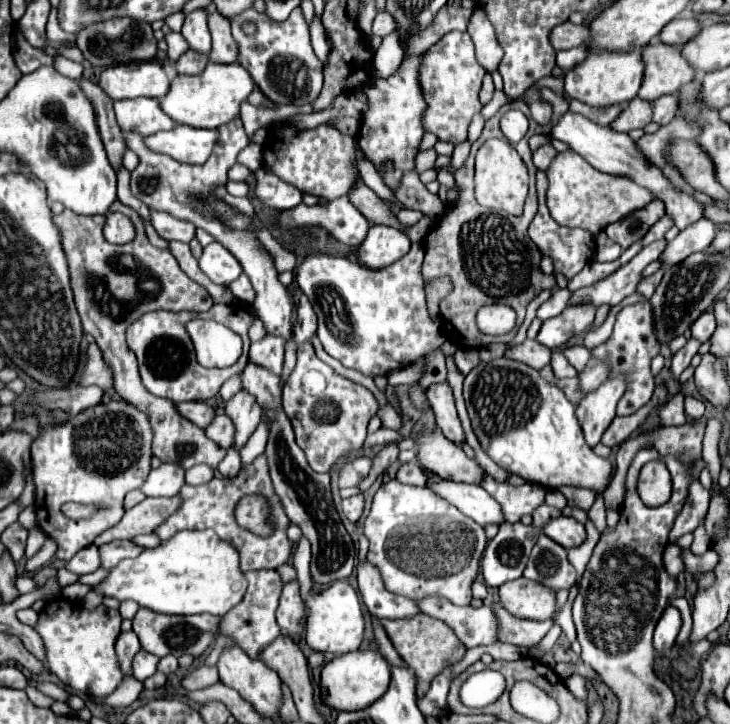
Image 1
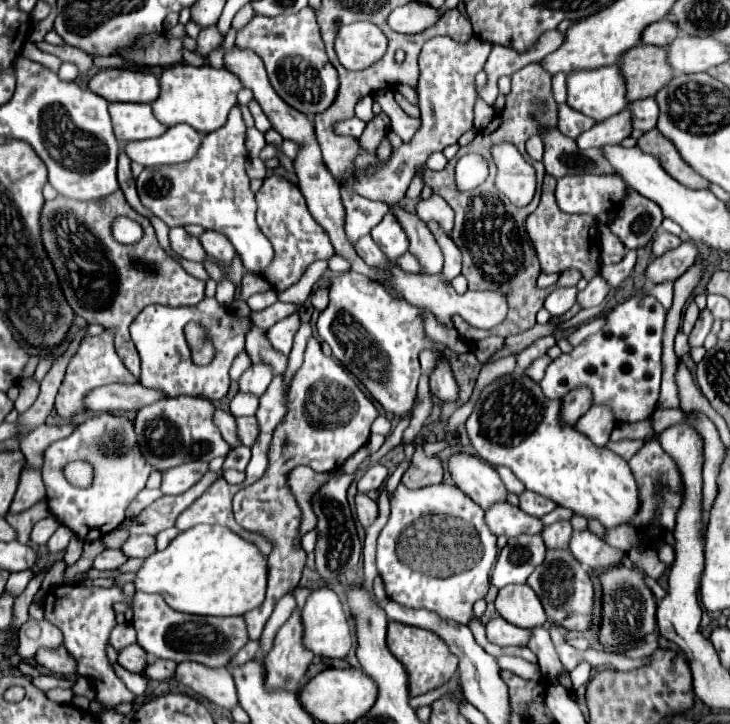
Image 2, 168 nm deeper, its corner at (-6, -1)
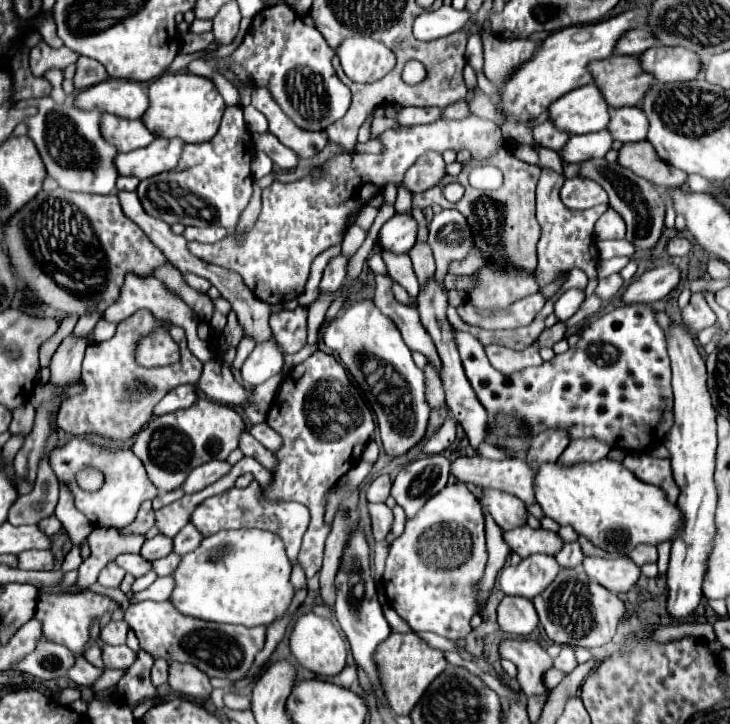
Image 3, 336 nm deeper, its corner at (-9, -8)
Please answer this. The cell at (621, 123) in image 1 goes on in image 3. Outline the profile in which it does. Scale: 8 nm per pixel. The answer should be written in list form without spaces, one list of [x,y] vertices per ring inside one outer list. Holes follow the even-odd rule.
[[[607,130],[593,132],[593,134],[581,134],[571,136],[567,144],[561,148],[559,156],[563,162],[585,162],[591,158],[603,158],[611,148],[611,134]]]

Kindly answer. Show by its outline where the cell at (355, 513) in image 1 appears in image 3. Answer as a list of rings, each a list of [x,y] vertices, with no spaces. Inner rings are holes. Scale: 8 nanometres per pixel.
[[[369,504],[369,514],[371,514],[371,526],[373,526],[373,536],[375,540],[383,540],[393,524],[393,512],[387,504]]]

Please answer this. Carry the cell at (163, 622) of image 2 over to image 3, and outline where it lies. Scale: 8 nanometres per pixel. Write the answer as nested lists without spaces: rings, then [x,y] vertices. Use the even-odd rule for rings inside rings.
[[[143,600],[143,602],[129,604],[125,612],[125,620],[135,632],[135,636],[139,638],[141,648],[147,650],[153,658],[165,658],[169,662],[171,660],[191,662],[199,670],[203,670],[209,678],[213,676],[229,678],[229,680],[243,678],[251,670],[257,652],[261,652],[265,644],[265,626],[245,628],[245,626],[217,624],[217,622],[191,618],[179,614],[169,600],[167,602]]]

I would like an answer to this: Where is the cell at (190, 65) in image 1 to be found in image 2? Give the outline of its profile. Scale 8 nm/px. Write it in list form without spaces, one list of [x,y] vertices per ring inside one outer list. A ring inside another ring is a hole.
[[[214,25],[214,27],[206,27],[206,29],[200,31],[200,35],[198,35],[198,39],[196,39],[196,51],[194,51],[194,53],[198,53],[200,57],[206,59],[206,55],[208,55],[220,41],[222,41],[222,35],[218,33],[216,25]]]

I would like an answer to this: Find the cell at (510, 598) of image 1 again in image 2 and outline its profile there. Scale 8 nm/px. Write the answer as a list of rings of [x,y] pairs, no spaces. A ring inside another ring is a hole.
[[[508,585],[498,591],[496,597],[496,609],[498,613],[512,625],[516,627],[526,627],[532,629],[536,625],[546,623],[544,607],[532,587],[524,585]]]

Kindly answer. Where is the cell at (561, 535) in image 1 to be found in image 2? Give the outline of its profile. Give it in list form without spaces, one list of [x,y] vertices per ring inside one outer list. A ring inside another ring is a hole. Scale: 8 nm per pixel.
[[[588,529],[586,531],[574,531],[572,539],[568,543],[568,549],[584,567],[590,567],[596,571],[612,567],[612,565],[620,563],[620,559],[622,559],[620,549],[606,545],[598,535],[594,535]]]

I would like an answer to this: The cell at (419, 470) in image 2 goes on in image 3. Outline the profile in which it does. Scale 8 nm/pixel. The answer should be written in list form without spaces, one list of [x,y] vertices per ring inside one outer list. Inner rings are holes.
[[[441,454],[425,456],[401,468],[397,474],[391,496],[405,510],[407,518],[413,518],[425,502],[447,486],[449,460]]]

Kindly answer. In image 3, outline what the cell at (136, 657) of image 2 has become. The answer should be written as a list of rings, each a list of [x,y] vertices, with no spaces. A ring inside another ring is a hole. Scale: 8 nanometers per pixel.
[[[103,646],[101,658],[105,668],[129,668],[135,662],[137,654],[127,646]]]

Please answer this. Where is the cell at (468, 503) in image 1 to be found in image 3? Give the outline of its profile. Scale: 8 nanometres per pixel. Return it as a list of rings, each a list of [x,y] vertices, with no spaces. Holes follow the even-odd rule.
[[[519,526],[515,530],[509,530],[503,534],[505,542],[513,552],[517,552],[521,558],[531,554],[547,554],[555,556],[559,552],[559,546],[563,546],[563,540],[555,532],[547,530],[533,530],[531,526]]]

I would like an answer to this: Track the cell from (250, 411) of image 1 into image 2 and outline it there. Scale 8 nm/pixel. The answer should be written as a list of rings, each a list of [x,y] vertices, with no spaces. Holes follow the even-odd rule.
[[[266,363],[252,365],[238,381],[240,383],[240,393],[252,393],[252,395],[260,397],[268,389],[272,377],[274,377],[272,369]]]

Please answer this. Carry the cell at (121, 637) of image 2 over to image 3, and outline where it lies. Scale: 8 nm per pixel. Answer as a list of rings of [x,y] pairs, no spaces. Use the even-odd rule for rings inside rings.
[[[109,620],[109,624],[101,626],[101,642],[103,644],[125,644],[127,640],[127,622],[125,620]]]

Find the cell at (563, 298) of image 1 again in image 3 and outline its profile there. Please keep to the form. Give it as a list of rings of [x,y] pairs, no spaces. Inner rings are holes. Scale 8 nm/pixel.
[[[567,290],[555,304],[555,316],[559,320],[569,320],[579,310],[583,300],[585,300],[583,290]]]

